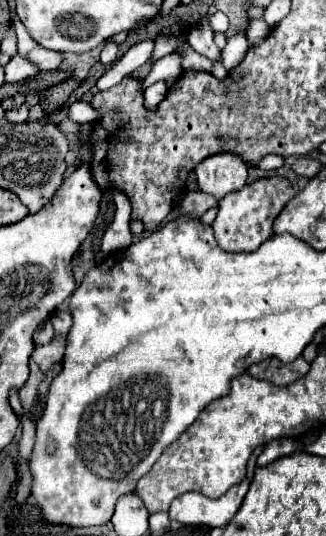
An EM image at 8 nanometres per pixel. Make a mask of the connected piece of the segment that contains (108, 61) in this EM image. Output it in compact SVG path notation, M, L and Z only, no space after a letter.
M106 43L104 49L102 49L102 55L100 55L100 63L102 65L112 65L118 57L118 47L114 43Z

